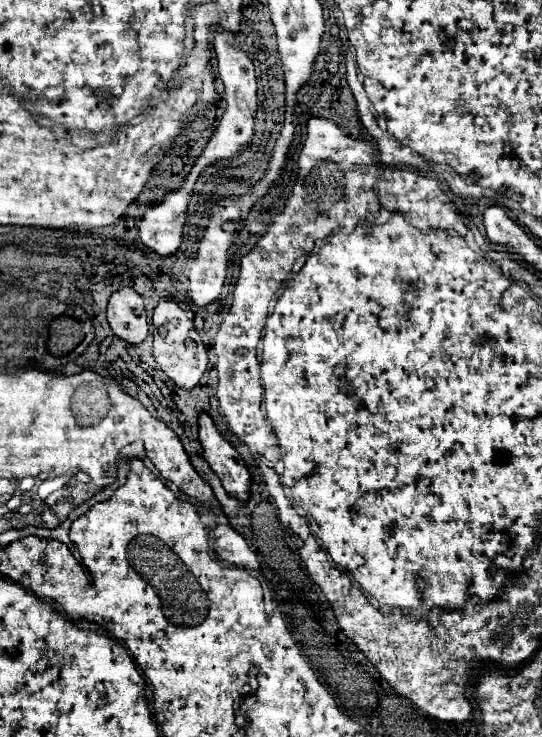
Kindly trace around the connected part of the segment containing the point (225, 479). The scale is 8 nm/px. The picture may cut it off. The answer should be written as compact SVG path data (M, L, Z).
M207 412L199 414L197 424L205 460L221 478L221 484L227 490L227 494L245 502L249 498L249 470L243 464L241 456L227 440L223 440Z

